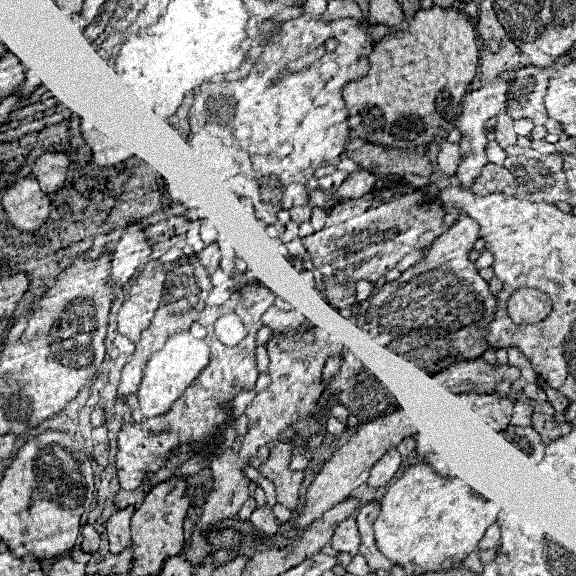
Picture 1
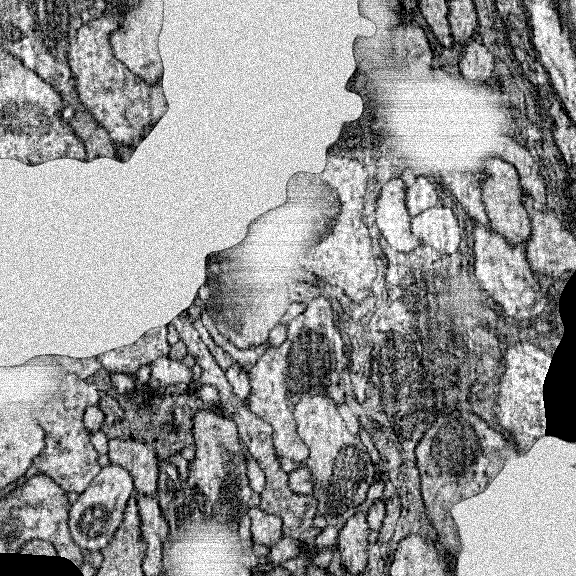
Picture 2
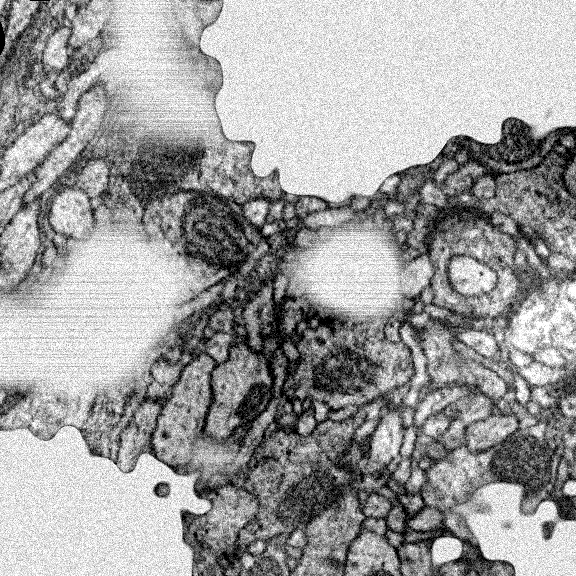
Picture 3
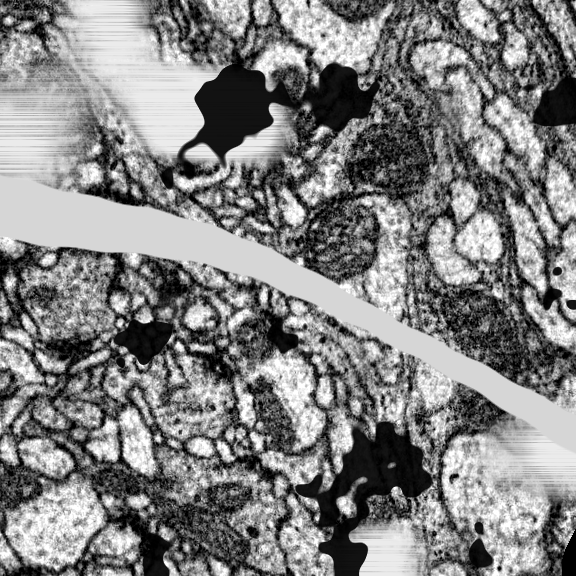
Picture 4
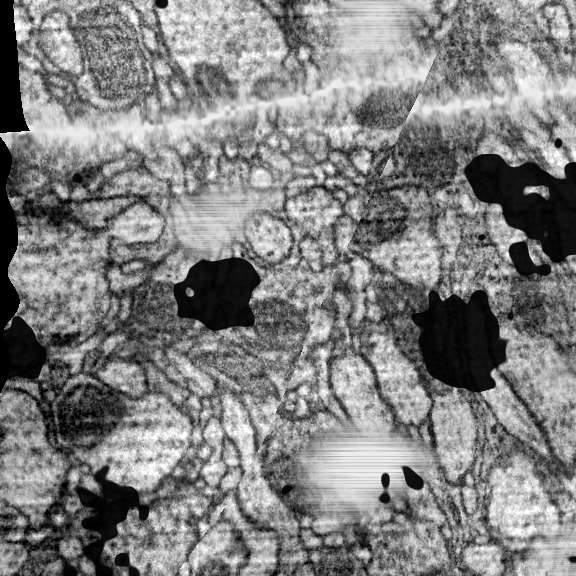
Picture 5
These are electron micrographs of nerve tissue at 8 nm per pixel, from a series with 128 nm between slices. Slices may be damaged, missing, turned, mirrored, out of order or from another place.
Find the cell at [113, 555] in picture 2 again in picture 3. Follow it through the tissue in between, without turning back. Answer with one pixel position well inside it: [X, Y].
[319, 575]

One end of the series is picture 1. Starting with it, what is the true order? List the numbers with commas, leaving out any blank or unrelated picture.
1, 5, 3, 4, 2

